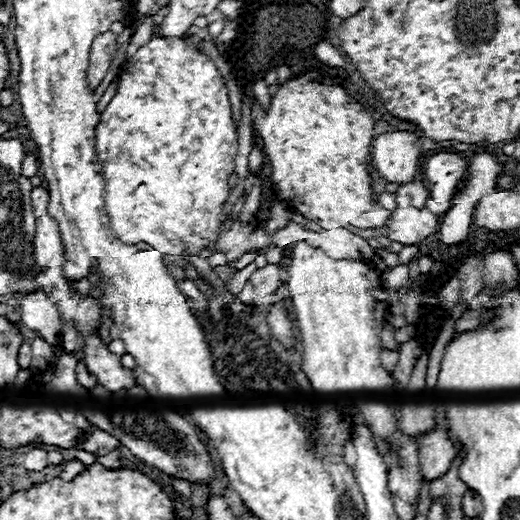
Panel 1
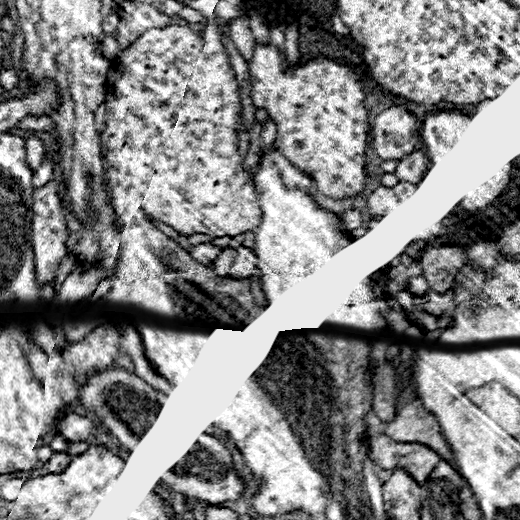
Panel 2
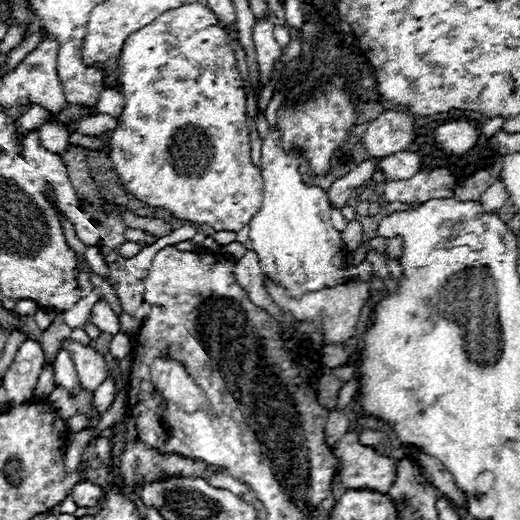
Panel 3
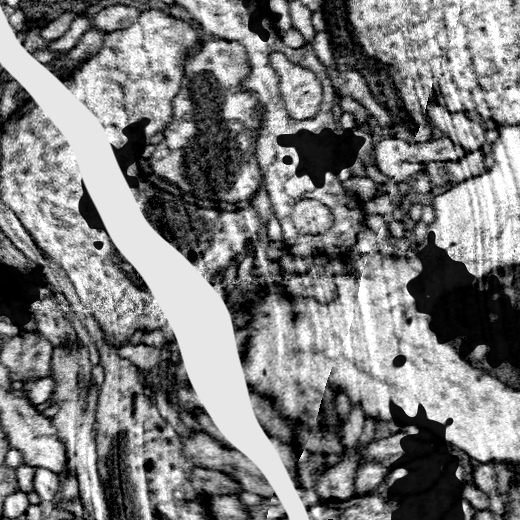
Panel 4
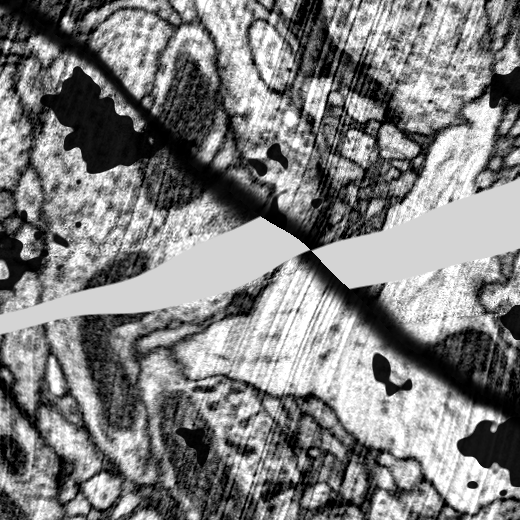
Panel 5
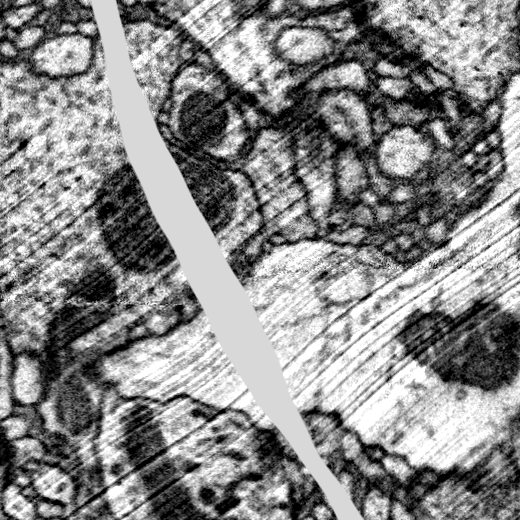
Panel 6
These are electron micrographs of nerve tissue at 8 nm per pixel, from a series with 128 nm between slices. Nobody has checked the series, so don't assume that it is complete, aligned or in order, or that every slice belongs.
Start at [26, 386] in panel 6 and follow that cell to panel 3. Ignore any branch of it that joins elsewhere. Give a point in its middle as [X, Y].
[66, 375]

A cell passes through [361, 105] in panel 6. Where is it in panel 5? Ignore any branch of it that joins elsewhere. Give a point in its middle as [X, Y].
[340, 172]

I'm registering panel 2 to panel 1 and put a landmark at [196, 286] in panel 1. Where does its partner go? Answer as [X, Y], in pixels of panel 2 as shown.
[167, 259]

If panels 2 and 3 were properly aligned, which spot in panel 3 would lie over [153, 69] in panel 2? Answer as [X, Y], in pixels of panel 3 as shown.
[166, 47]

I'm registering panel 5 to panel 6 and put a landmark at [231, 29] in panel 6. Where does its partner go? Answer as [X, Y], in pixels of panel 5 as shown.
[225, 11]

